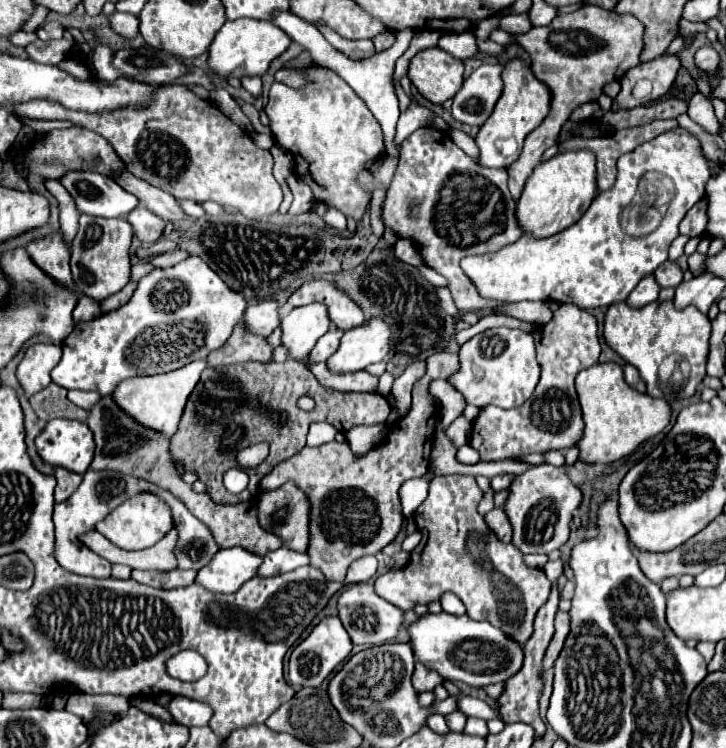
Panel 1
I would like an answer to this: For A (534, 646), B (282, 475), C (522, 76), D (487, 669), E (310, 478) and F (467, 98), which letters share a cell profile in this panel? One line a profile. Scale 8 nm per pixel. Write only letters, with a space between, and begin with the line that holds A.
A
B E
C
D
F

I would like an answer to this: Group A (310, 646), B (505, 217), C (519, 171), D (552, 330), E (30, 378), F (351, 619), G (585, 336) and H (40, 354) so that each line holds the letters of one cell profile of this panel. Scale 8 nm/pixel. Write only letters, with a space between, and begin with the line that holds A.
A
B
C
D G
E H
F

